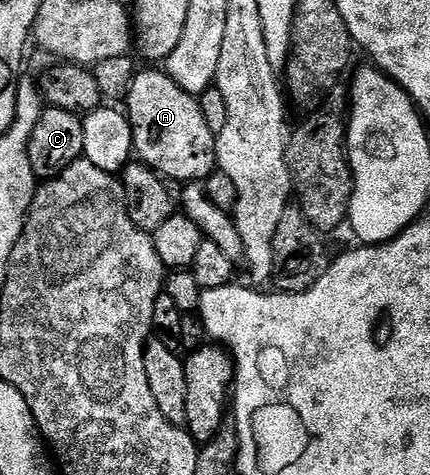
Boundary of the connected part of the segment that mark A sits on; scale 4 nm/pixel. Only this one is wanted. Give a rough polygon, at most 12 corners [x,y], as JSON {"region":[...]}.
{"region":[[160,69],[127,95],[136,157],[166,180],[218,169],[200,101]]}

